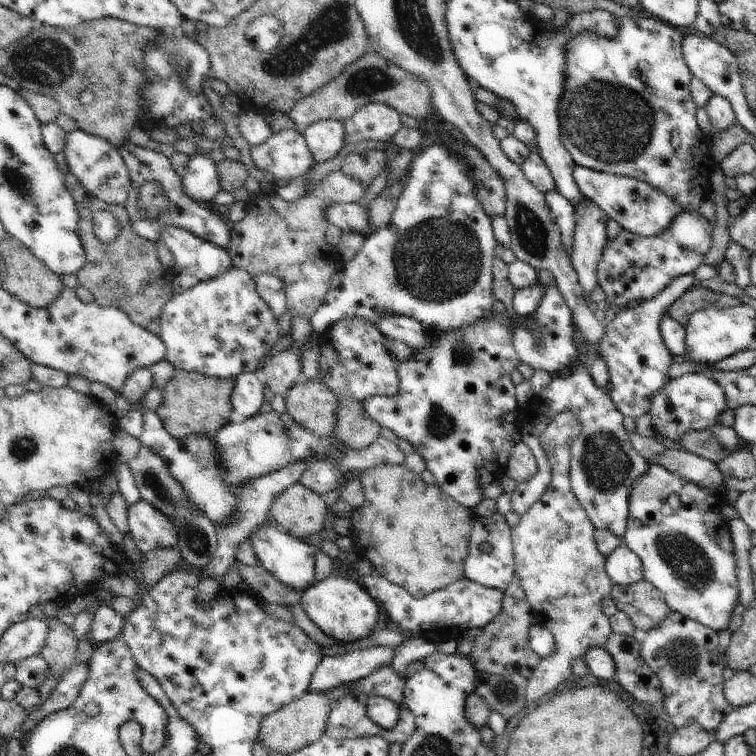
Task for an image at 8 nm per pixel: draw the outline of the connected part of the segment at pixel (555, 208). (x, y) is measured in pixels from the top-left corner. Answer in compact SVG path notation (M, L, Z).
M556 188L543 195L544 200L546 200L546 204L555 217L555 221L560 229L562 246L569 247L570 253L570 247L574 242L576 226L576 211L574 210L574 205L568 198L564 198Z

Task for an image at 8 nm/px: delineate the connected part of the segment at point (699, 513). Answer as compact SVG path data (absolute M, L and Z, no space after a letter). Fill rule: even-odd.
M650 463L648 470L630 488L629 514L623 543L642 561L643 579L660 590L671 611L697 620L716 632L728 628L738 602L738 578L734 543L728 520L724 516L723 498L716 490L700 488L682 480L663 466Z

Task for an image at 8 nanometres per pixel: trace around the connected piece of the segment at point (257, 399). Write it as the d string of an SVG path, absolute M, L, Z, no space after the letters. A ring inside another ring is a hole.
M254 372L237 375L230 398L233 422L244 421L258 414L265 401L264 393L262 393L264 385Z

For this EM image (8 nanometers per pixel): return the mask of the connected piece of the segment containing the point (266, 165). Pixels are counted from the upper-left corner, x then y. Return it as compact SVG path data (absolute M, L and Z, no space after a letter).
M295 128L275 131L266 142L251 146L250 156L256 168L288 181L303 176L316 163L306 138Z

